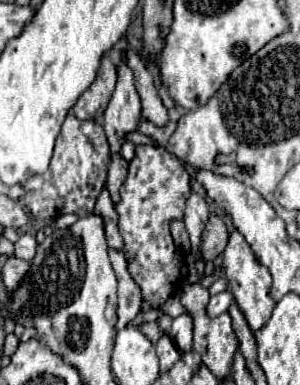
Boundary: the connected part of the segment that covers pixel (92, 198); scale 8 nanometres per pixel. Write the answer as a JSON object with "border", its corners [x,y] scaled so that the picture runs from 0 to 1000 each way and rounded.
{"border":[[[230,294],[203,330],[203,361],[203,371],[183,371],[163,439],[77,475],[77,532],[123,569],[183,569],[217,553],[250,553],[257,564],[297,558],[357,470],[370,413],[363,371],[337,325],[317,314],[263,314],[243,294]]]}

